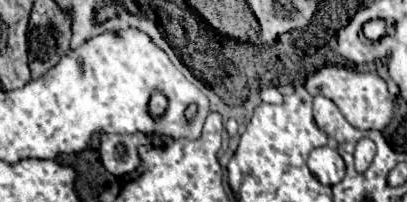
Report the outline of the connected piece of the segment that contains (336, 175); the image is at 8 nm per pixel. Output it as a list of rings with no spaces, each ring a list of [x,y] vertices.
[[[329,146],[315,148],[315,150],[309,154],[307,166],[309,166],[309,170],[315,174],[315,178],[317,178],[321,184],[327,184],[327,186],[333,186],[333,184],[341,182],[343,176],[345,176],[343,158],[337,154],[337,150],[333,150],[333,148],[329,148]]]

